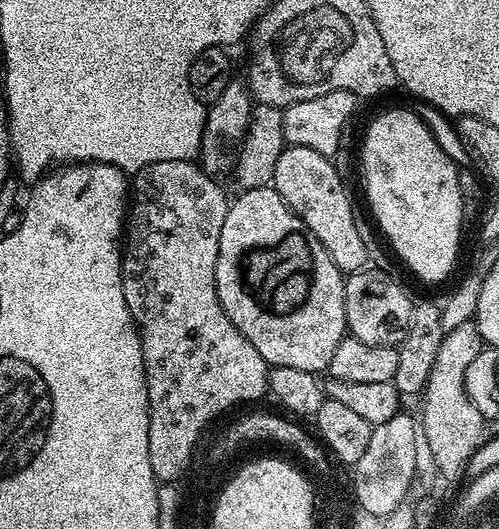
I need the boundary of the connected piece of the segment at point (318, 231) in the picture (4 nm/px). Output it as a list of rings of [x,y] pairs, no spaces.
[[[287,145],[282,150],[280,159],[276,159],[272,188],[306,224],[307,231],[326,248],[332,257],[332,263],[336,263],[341,273],[349,275],[367,268],[366,241],[358,230],[354,205],[346,194],[346,185],[334,163],[331,158],[320,155],[320,151],[312,151],[312,147]]]

